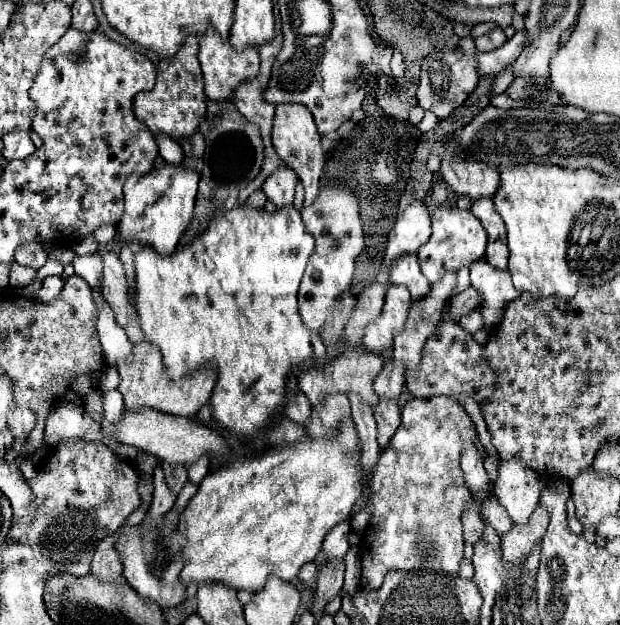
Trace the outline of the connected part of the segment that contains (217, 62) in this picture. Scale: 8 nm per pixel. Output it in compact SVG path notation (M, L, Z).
M213 28L207 30L207 34L201 38L199 62L205 76L205 94L209 96L209 100L215 100L215 102L229 100L239 84L259 74L259 52L247 50L247 54L235 54L235 50L231 50L231 44L225 42Z

